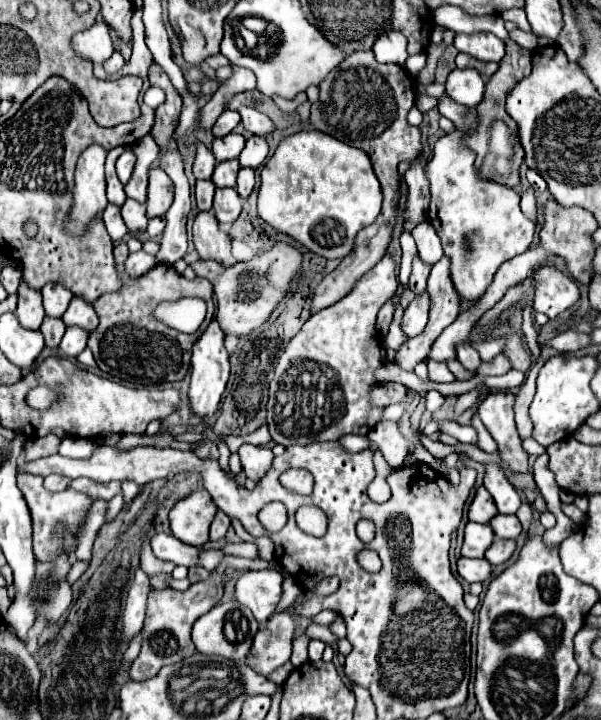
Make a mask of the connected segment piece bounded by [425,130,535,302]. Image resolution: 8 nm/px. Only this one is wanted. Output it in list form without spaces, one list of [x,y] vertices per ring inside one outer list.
[[[455,130],[453,134],[445,134],[443,138],[437,140],[437,144],[433,148],[433,158],[425,166],[425,176],[427,176],[429,188],[431,188],[431,206],[427,210],[427,218],[441,238],[445,254],[451,258],[453,284],[455,284],[459,296],[467,302],[481,298],[485,294],[487,286],[491,284],[497,268],[505,260],[509,260],[517,254],[523,254],[531,246],[533,234],[535,234],[535,224],[531,220],[527,220],[519,208],[521,196],[507,186],[501,186],[491,180],[481,180],[473,162],[475,162],[475,154],[461,144],[461,132]]]

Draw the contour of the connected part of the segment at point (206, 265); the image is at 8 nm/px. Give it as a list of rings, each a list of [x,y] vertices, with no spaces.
[[[285,242],[275,244],[271,250],[263,252],[259,258],[245,262],[245,264],[235,264],[235,266],[221,266],[213,260],[197,260],[191,264],[197,276],[207,278],[213,284],[215,296],[217,296],[217,322],[225,334],[235,334],[235,336],[245,336],[251,330],[259,328],[261,324],[267,322],[275,306],[281,302],[281,298],[287,294],[289,284],[297,270],[301,268],[301,252]]]

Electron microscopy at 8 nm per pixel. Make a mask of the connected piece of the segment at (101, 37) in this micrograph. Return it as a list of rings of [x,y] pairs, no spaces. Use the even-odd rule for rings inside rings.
[[[99,16],[97,22],[89,30],[77,32],[73,36],[71,46],[81,58],[85,58],[93,64],[103,64],[113,54],[113,42],[109,36],[109,26]]]

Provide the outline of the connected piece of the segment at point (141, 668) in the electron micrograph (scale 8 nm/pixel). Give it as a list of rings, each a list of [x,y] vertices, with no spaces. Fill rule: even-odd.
[[[225,556],[221,560],[221,564],[211,572],[211,578],[207,578],[205,582],[197,582],[191,584],[187,590],[177,592],[173,588],[165,588],[165,590],[151,590],[149,592],[149,600],[147,600],[147,614],[145,614],[145,622],[143,622],[143,644],[141,644],[141,652],[135,658],[129,676],[131,680],[147,680],[153,678],[163,666],[167,664],[177,664],[183,658],[191,656],[195,652],[195,646],[191,642],[191,626],[193,622],[209,612],[223,596],[223,580],[225,580],[225,570],[234,568],[236,570],[263,570],[263,568],[279,568],[281,574],[287,578],[289,574],[279,566],[279,562],[265,562],[261,558],[255,560],[245,560],[245,558],[237,556]]]

